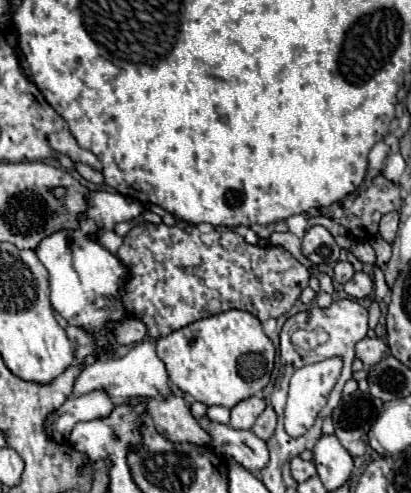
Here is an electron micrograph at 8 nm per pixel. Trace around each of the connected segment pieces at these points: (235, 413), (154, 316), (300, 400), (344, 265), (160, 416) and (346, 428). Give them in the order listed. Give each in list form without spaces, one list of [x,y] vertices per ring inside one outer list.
[[[251,396],[247,400],[241,400],[237,406],[231,408],[231,422],[229,422],[229,426],[237,428],[237,430],[251,430],[253,422],[265,410],[265,406],[267,406],[265,398]]]
[[[177,220],[175,226],[165,224],[139,224],[127,236],[121,248],[117,250],[117,258],[129,268],[129,280],[123,292],[123,304],[133,318],[139,318],[147,324],[149,336],[161,338],[179,330],[195,320],[237,308],[251,312],[261,322],[267,318],[279,318],[287,314],[297,302],[303,288],[309,284],[309,268],[295,260],[281,246],[251,246],[233,230],[223,230],[217,238],[217,230],[203,234],[197,226]]]
[[[331,358],[331,360],[303,366],[291,376],[287,406],[285,406],[285,432],[287,434],[303,436],[313,426],[317,410],[321,410],[326,405],[331,388],[335,386],[339,378],[339,372],[341,372],[341,360]]]
[[[337,262],[337,266],[335,266],[335,280],[339,282],[339,284],[345,284],[345,282],[349,282],[351,278],[353,278],[353,266],[349,264],[349,262]]]
[[[169,396],[167,400],[145,400],[147,414],[155,424],[155,430],[171,442],[189,442],[197,448],[207,448],[211,438],[189,412],[185,398]]]
[[[361,390],[353,392],[351,396],[343,396],[339,406],[333,410],[335,436],[353,458],[365,454],[367,432],[381,410],[383,402]]]

